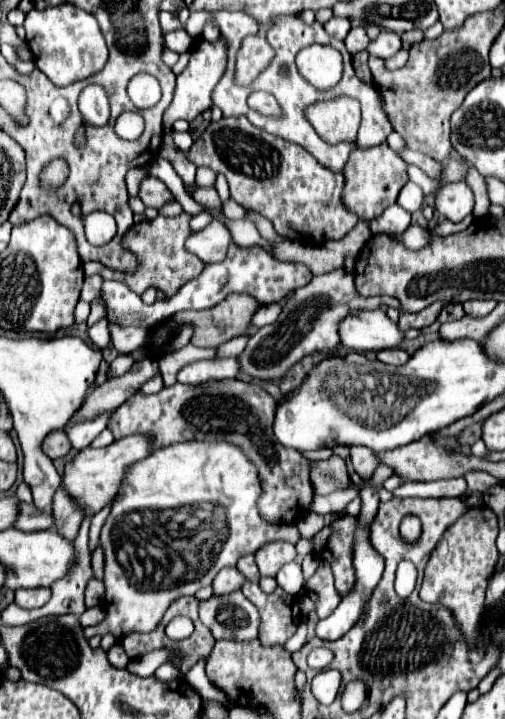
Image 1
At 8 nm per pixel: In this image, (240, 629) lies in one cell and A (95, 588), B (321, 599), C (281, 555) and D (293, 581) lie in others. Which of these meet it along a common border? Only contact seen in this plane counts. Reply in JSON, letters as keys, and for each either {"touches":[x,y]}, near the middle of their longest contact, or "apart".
{"A":"apart","B":"apart","C":"apart","D":"apart"}

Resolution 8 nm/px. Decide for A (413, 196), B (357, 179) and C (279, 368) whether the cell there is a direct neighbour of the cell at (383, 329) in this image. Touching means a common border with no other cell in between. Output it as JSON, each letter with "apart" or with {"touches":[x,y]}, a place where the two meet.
{"A":"apart","B":"apart","C":{"touches":[352,314]}}

